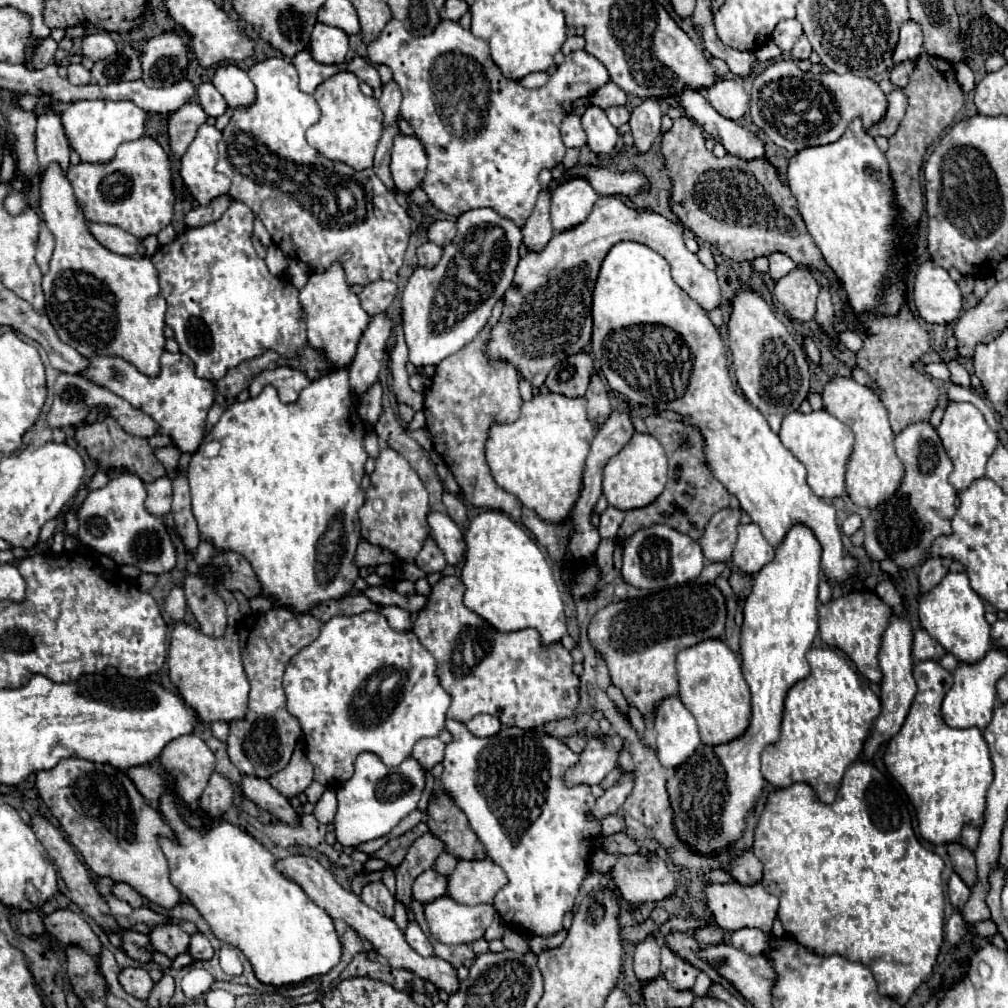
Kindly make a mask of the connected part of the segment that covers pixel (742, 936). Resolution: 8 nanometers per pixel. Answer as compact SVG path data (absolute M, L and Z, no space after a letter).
M738 929L732 933L732 939L730 939L730 943L736 949L742 949L754 955L762 955L768 949L768 941L770 937L760 929Z

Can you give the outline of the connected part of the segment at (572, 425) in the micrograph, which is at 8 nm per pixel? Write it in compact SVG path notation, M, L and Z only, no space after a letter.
M538 393L530 401L522 405L522 413L514 423L494 423L488 431L486 439L486 461L492 471L494 481L508 493L516 495L524 507L530 507L536 511L540 519L560 523L564 521L572 505L578 499L580 485L582 485L582 471L584 471L584 461L590 449L590 441L596 435L594 423L586 415L586 399L568 399L558 393Z

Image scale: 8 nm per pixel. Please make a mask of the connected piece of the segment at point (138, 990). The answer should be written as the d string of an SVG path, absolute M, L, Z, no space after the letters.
M124 967L120 971L118 979L120 979L120 985L124 987L124 991L136 999L146 999L154 985L148 971L142 967Z

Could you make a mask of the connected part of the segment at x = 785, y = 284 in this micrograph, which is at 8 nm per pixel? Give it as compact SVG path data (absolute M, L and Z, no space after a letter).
M796 267L776 281L774 295L798 321L812 321L816 315L818 283L808 267Z

